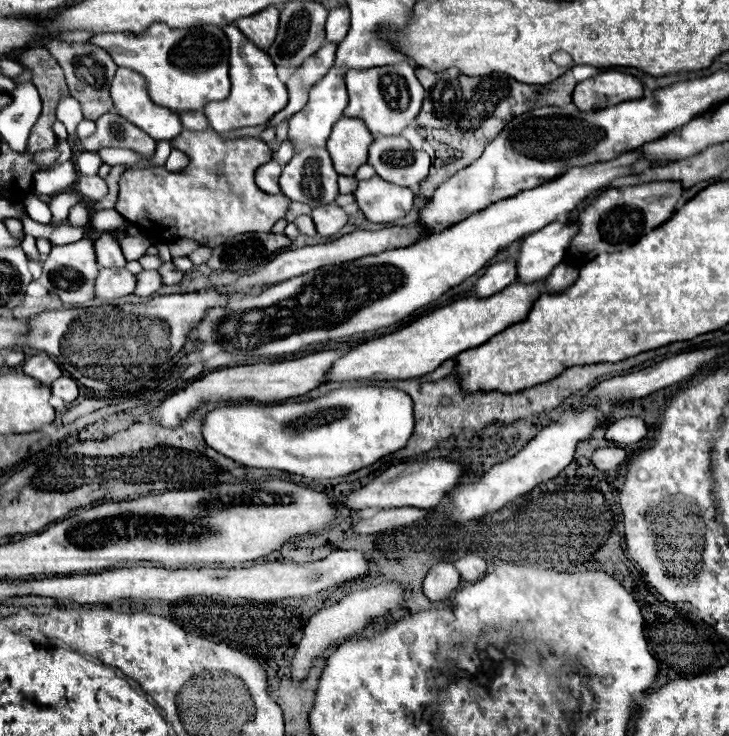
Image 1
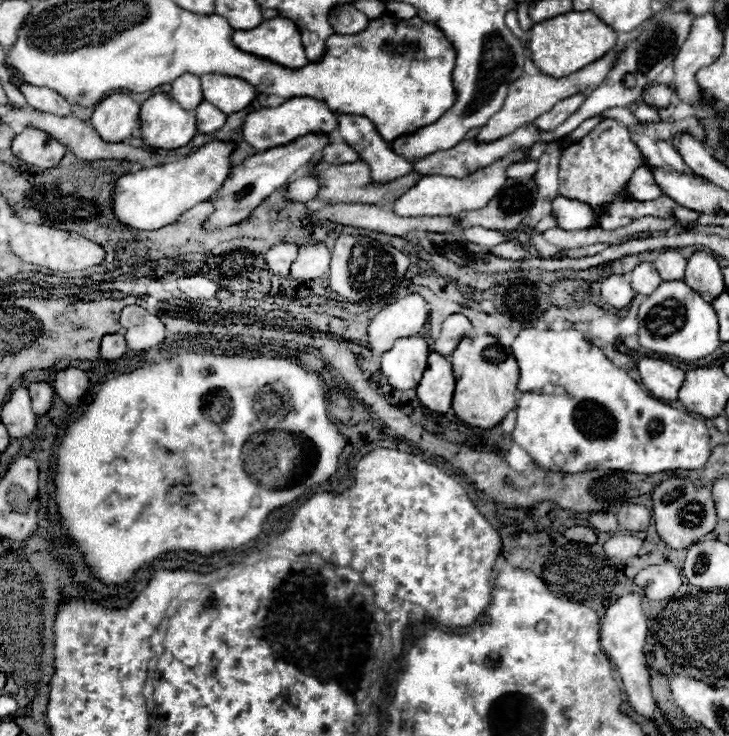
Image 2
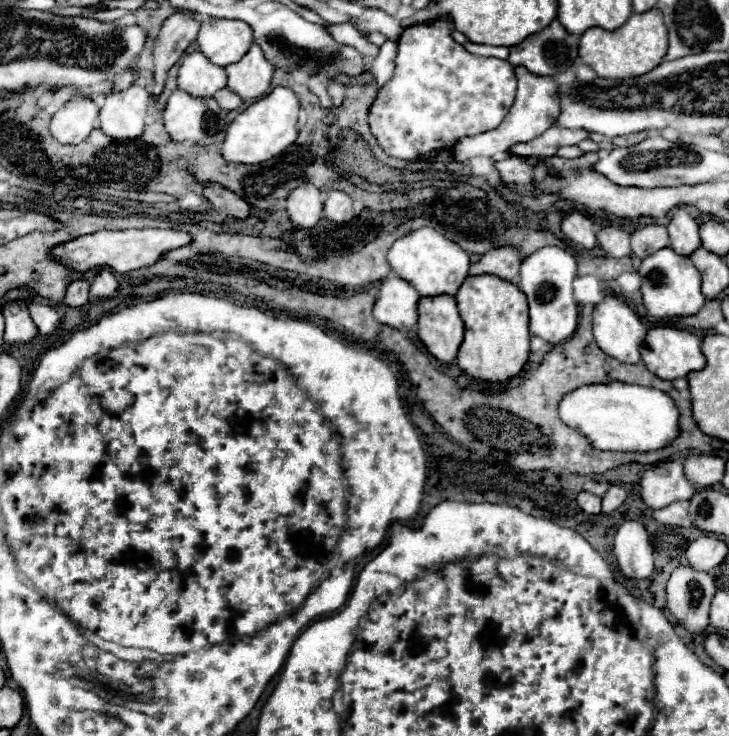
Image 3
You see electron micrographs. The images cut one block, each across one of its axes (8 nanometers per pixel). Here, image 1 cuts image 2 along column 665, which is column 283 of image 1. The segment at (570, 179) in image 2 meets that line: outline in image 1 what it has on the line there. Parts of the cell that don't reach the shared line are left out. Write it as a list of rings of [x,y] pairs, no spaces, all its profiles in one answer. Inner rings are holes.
[[[184,130],[171,144],[190,158],[184,170],[168,172],[158,166],[126,170],[120,178],[116,212],[128,222],[134,222],[154,242],[172,242],[174,238],[202,242],[214,236],[270,232],[270,228],[286,216],[290,200],[270,196],[254,182],[254,172],[274,156],[270,146],[260,138],[224,138],[214,130]]]

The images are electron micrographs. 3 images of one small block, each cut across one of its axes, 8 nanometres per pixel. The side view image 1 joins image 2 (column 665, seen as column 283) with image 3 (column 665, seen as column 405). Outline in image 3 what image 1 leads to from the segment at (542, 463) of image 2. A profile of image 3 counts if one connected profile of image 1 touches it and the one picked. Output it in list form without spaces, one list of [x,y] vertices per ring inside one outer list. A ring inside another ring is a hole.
[[[608,382],[576,388],[562,398],[558,414],[564,424],[578,428],[596,450],[652,452],[678,436],[678,408],[674,400],[662,390],[638,384]]]

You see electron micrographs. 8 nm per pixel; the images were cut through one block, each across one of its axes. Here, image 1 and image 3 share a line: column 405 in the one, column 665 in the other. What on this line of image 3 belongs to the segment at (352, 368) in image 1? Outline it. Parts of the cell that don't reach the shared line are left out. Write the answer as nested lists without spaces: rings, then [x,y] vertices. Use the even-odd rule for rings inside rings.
[[[652,328],[646,336],[648,348],[642,350],[646,368],[664,380],[684,378],[692,370],[702,370],[706,358],[700,352],[700,340],[676,328]]]

